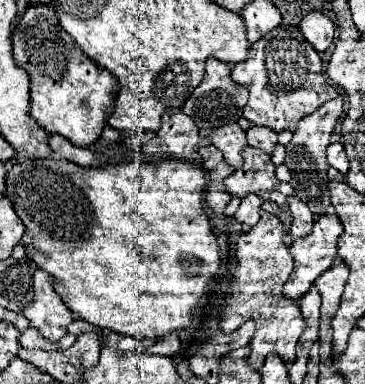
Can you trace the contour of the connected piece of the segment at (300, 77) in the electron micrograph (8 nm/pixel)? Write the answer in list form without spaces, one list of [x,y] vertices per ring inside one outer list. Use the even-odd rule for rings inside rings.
[[[279,25],[265,33],[261,41],[251,45],[249,59],[233,65],[231,77],[235,83],[249,89],[249,101],[243,117],[253,125],[269,127],[275,133],[295,131],[301,117],[313,113],[313,109],[323,105],[323,101],[331,101],[341,95],[339,89],[333,89],[331,83],[327,83],[321,55],[307,43],[299,27]]]

